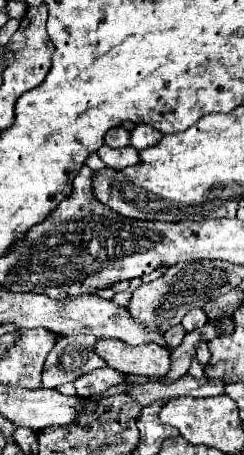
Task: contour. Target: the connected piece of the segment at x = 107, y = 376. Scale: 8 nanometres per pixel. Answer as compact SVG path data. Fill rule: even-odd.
M100 368L96 372L88 372L82 378L78 378L74 382L74 386L76 386L78 396L84 396L84 398L88 396L90 398L90 396L100 396L108 388L124 384L124 382L128 382L124 374L120 374L120 372L112 370L112 368Z

